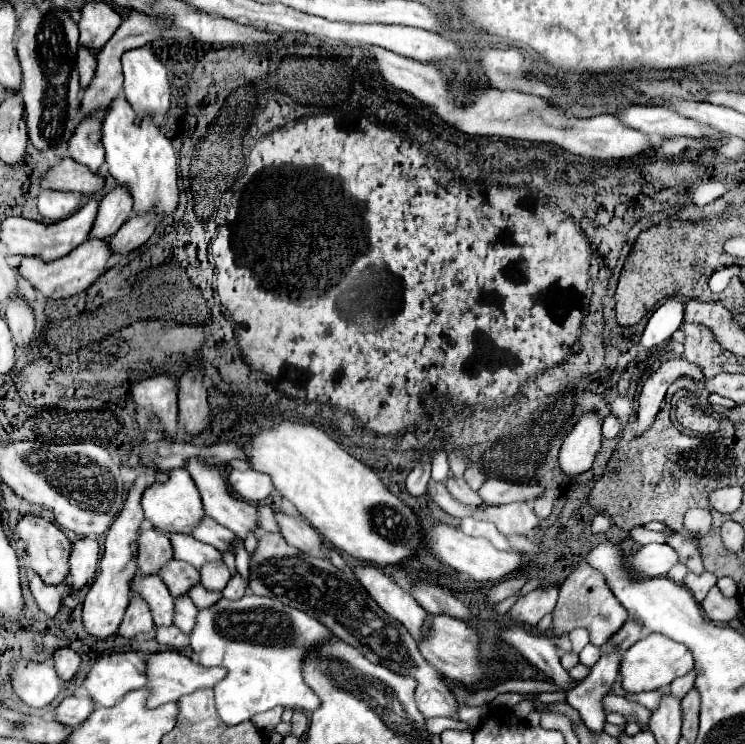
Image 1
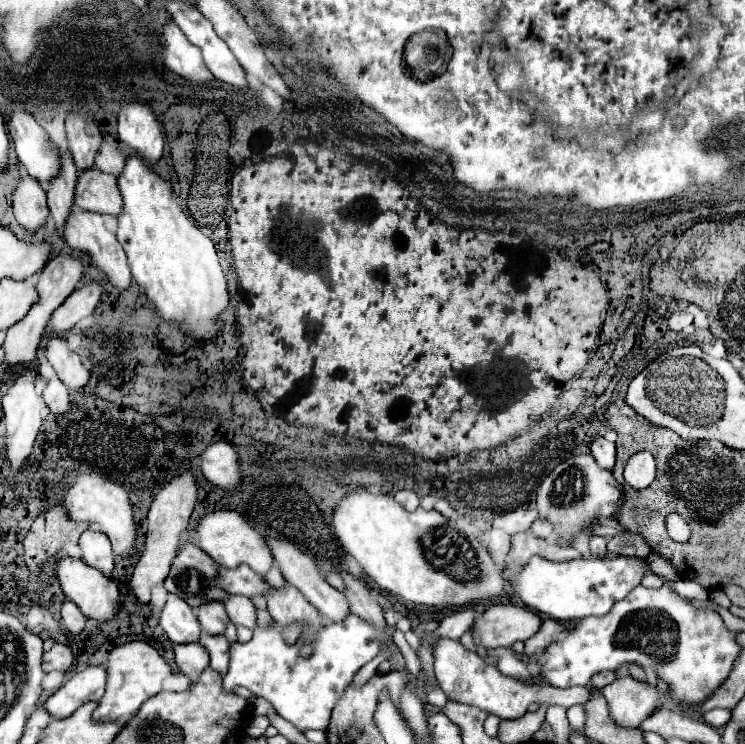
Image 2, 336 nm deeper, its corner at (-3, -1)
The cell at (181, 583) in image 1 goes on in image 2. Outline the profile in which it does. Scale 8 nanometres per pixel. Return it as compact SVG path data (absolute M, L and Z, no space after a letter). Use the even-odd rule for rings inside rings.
M213 600L211 604L201 604L197 606L195 614L205 634L223 634L225 624L227 624L227 614L221 602Z

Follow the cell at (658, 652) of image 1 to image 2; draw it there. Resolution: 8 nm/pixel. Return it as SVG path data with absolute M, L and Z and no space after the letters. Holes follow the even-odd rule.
M619 676L601 692L613 720L627 728L639 728L641 720L651 716L669 694L663 682L639 682L633 676Z

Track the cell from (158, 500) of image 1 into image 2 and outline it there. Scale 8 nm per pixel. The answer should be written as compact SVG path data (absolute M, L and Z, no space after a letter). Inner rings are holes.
M215 510L207 512L197 528L195 528L195 542L201 550L205 550L217 564L227 568L237 568L239 564L251 566L257 574L265 574L273 566L273 556L263 540L263 536L247 524L247 520L235 510Z

